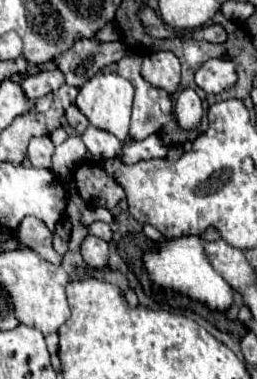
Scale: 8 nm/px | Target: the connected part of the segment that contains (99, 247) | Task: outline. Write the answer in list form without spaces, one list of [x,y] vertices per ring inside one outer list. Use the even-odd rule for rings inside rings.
[[[87,234],[85,240],[81,242],[81,254],[85,258],[85,262],[97,270],[97,268],[105,268],[107,266],[107,254],[109,254],[109,246],[105,240]]]

